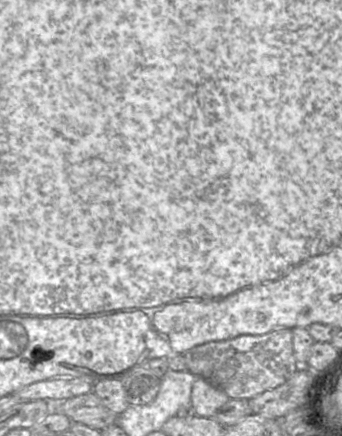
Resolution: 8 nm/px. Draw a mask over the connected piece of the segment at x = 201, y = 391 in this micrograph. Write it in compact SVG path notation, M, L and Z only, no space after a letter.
M196 377L191 390L191 405L195 415L212 418L229 399L221 388L202 377Z

